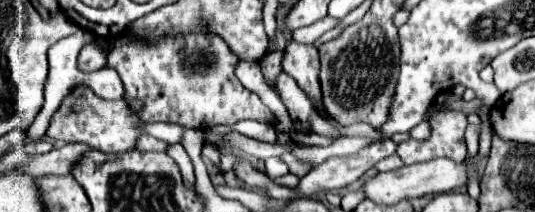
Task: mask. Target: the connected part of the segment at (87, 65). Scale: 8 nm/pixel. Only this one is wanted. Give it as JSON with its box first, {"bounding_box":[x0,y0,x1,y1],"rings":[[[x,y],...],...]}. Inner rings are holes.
{"bounding_box":[78,42,106,72],"rings":[[[90,42],[88,46],[84,46],[78,54],[78,68],[82,72],[94,72],[98,68],[106,66],[106,54],[104,50],[98,46],[98,42]]]}

